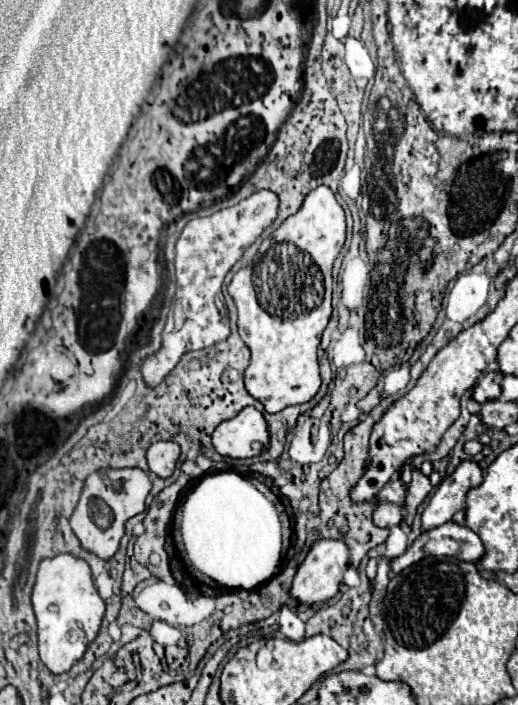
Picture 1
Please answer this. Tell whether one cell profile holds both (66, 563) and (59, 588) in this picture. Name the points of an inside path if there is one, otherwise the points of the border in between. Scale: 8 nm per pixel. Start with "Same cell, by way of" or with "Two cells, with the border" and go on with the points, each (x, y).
Same cell, by way of (67, 576)

